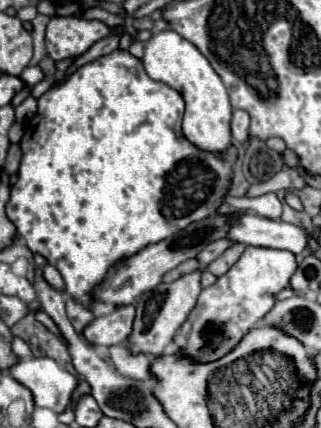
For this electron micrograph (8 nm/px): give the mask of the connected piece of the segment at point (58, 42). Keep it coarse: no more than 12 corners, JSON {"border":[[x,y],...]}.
{"border":[[52,17],[46,51],[78,57],[112,33],[102,21]]}

